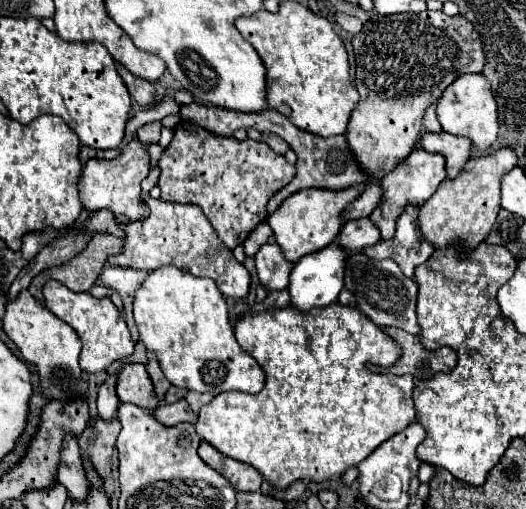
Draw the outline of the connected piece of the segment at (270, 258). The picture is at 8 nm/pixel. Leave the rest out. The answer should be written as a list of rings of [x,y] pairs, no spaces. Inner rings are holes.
[[[265,244],[255,254],[255,266],[259,280],[267,292],[277,292],[287,288],[291,262],[287,262],[277,244]]]

